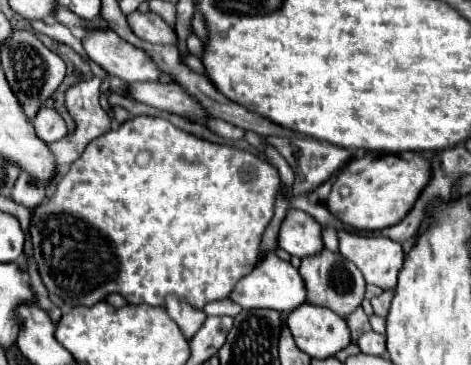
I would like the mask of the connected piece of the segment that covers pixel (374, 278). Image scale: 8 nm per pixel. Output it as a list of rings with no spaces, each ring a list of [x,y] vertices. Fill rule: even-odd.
[[[337,231],[337,237],[339,253],[359,267],[367,283],[381,289],[393,289],[397,285],[397,275],[405,257],[397,241],[349,231]]]

